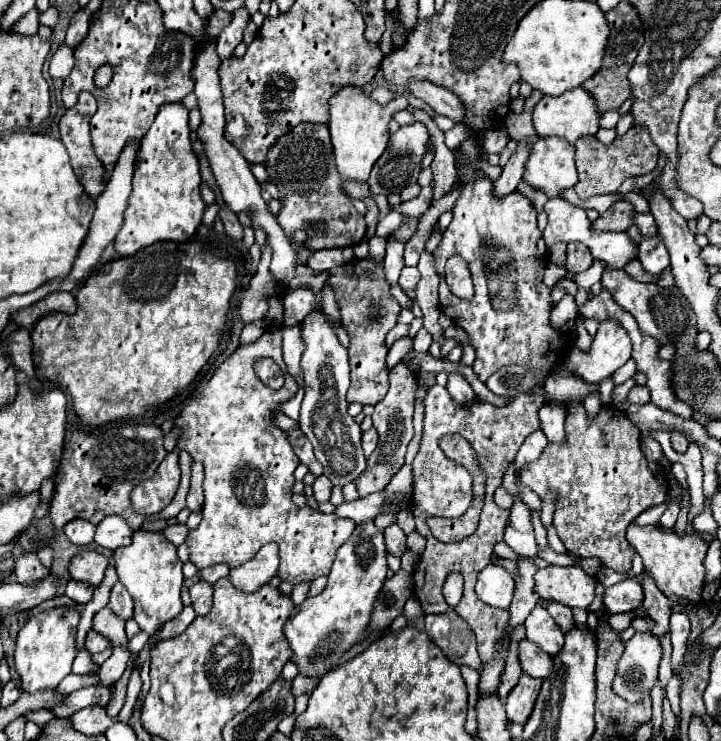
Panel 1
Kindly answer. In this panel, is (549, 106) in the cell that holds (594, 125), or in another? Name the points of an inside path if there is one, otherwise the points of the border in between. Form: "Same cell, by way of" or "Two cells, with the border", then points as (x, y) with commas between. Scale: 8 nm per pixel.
Same cell, by way of (573, 116)

